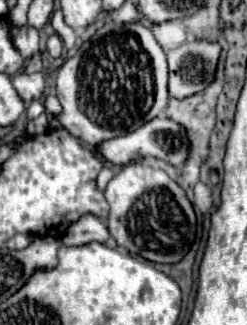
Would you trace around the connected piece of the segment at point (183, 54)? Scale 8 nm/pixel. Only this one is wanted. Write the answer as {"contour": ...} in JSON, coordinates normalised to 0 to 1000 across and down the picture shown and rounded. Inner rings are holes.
{"contour":[[[753,120],[680,175],[680,286],[696,305],[753,305],[826,280],[866,249],[891,175],[891,132],[834,120]]]}

